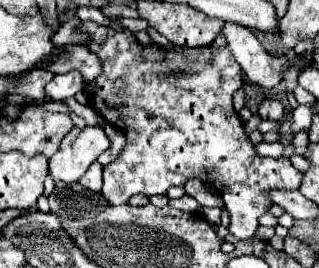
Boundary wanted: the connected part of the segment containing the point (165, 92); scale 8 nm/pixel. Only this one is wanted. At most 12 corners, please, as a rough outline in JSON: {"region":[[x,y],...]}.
{"region":[[83,22],[103,64],[89,104],[127,136],[103,196],[199,178],[235,238],[289,158],[257,156],[227,48],[197,62]]}

